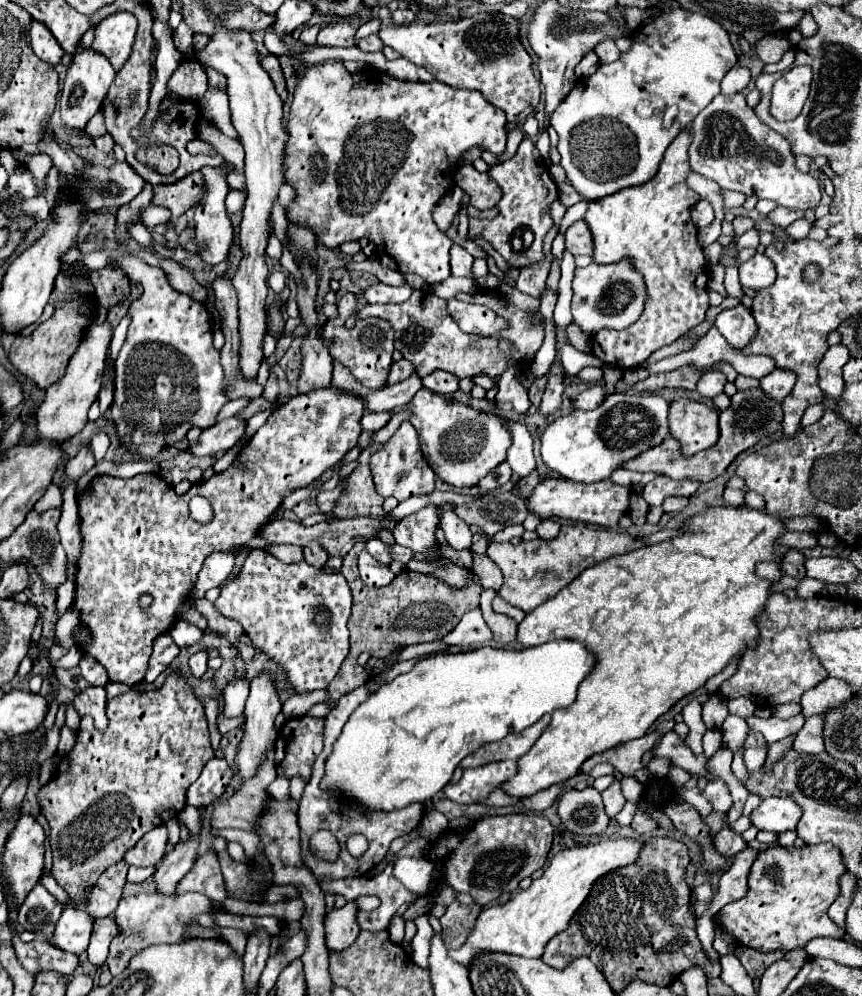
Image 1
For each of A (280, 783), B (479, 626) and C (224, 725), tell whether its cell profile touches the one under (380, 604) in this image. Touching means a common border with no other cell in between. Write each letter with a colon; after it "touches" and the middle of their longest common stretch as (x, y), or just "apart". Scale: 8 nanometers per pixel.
A: apart
B: touches (458, 622)
C: apart

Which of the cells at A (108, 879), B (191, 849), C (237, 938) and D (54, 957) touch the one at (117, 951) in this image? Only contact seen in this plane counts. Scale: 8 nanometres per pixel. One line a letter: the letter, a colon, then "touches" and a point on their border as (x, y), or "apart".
A: touches (118, 903)
B: touches (164, 894)
C: touches (235, 928)
D: apart

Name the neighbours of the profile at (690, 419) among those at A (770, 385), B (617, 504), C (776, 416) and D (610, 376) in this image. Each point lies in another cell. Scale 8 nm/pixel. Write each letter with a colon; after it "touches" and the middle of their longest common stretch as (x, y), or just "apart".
A: apart
B: apart
C: touches (701, 449)
D: apart

